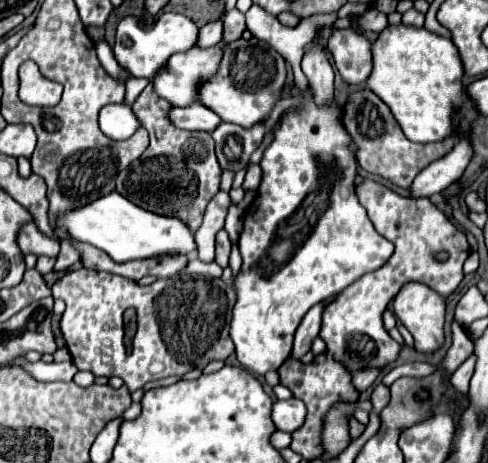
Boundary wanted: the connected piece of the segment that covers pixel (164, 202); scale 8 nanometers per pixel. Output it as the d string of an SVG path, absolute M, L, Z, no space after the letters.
M148 83L148 87L140 93L140 97L134 103L134 113L142 121L142 127L150 133L150 145L142 153L142 157L128 167L126 177L122 177L124 181L118 181L118 189L120 189L120 193L124 197L128 197L138 207L148 209L148 211L158 213L158 215L178 217L192 231L198 231L208 201L212 199L212 195L216 195L216 191L220 191L220 173L222 171L220 171L220 165L218 165L216 155L214 155L214 139L210 137L210 133L202 133L202 131L180 131L168 119L168 111L170 109L172 109L172 105L166 99L160 99L160 95L156 95L152 83Z

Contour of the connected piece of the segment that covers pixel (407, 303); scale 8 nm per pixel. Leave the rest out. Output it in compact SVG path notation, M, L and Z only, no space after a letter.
M408 283L394 299L394 315L414 337L414 349L434 353L444 345L444 299L422 283Z

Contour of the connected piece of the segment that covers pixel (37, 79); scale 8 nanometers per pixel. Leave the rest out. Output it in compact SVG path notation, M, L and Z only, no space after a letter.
M26 61L20 67L20 87L18 95L24 103L40 107L53 107L60 101L62 85L46 81L38 71L36 63Z

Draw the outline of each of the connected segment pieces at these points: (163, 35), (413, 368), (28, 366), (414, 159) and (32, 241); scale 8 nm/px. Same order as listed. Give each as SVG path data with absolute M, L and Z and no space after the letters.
M160 13L158 21L154 21L150 27L144 27L140 19L128 15L118 25L114 57L122 69L128 69L132 75L152 81L152 75L158 75L164 69L164 63L168 63L174 53L190 51L192 47L196 47L198 31L200 29L192 19L178 13Z
M413 362L404 365L397 366L393 368L389 373L387 373L383 379L382 383L387 387L401 376L411 376L415 378L424 378L431 375L436 371L436 366L427 362Z
M24 357L14 361L16 365L22 365L30 375L34 375L38 381L72 381L72 377L76 375L76 365L72 361L66 363L28 363Z
M368 87L348 95L346 105L344 105L344 127L346 127L348 135L352 137L352 143L356 145L356 159L360 161L360 167L366 169L368 173L376 173L384 179L390 179L392 183L396 183L400 187L410 187L414 177L424 167L428 167L432 161L444 157L454 147L452 137L448 137L446 141L440 141L440 143L430 143L430 145L420 145L420 143L408 141L402 133L400 125L392 117L388 105Z
M28 223L22 227L18 235L18 245L24 255L34 253L34 255L58 255L60 253L60 241L44 235L36 223Z

